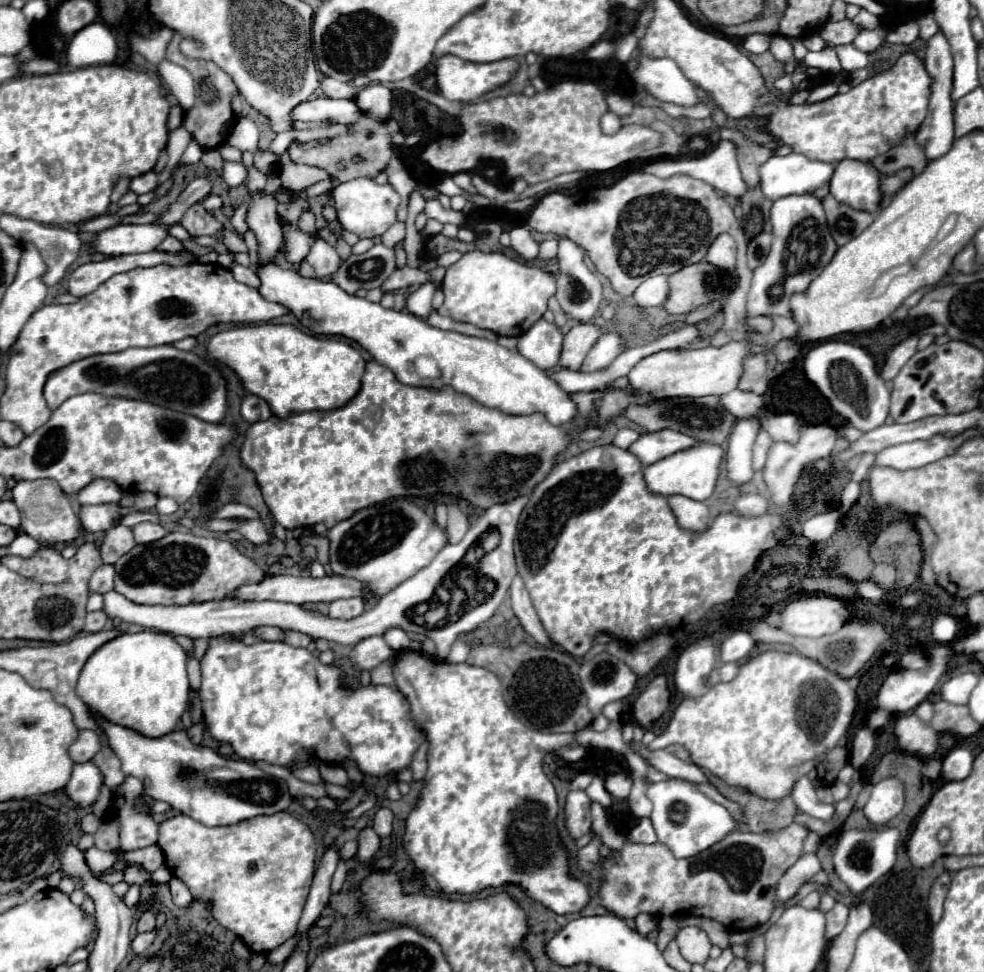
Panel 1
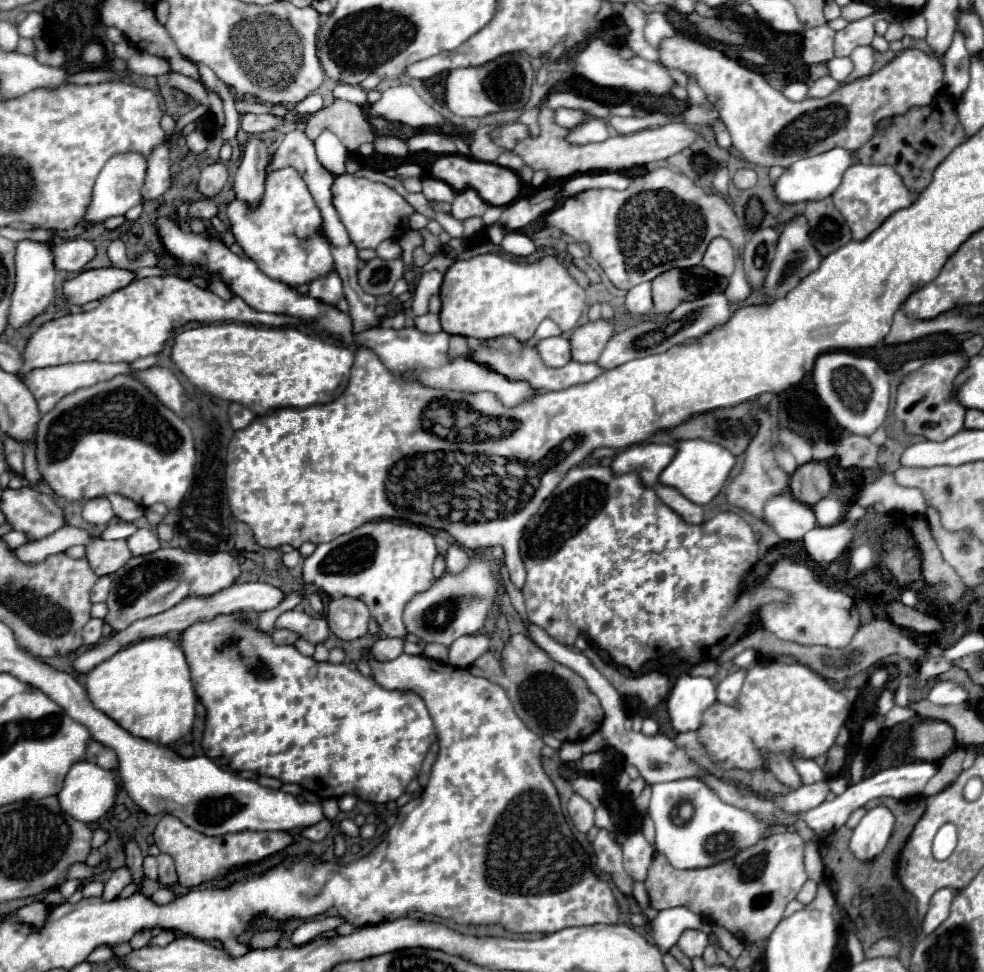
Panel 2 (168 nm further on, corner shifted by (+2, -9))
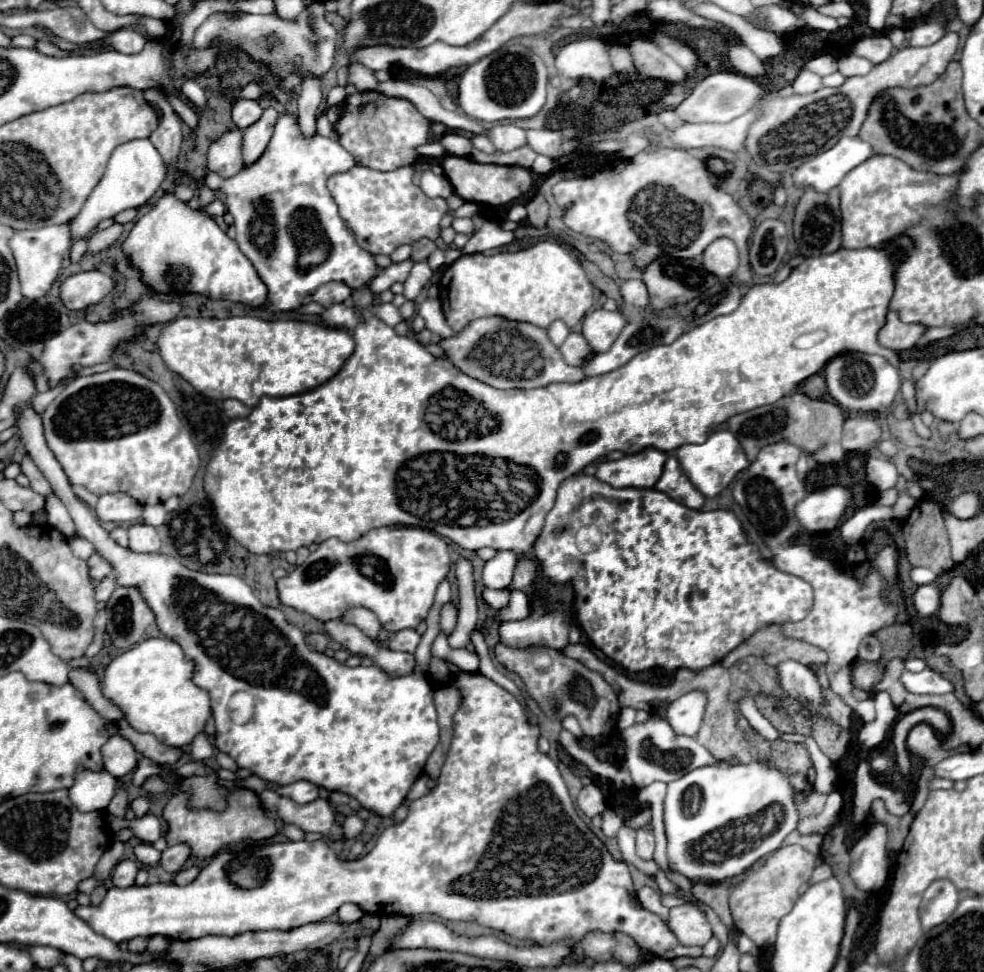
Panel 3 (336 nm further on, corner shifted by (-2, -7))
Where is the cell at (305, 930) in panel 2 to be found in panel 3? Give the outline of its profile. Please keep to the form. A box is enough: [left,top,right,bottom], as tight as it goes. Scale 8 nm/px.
[339,904,363,922]

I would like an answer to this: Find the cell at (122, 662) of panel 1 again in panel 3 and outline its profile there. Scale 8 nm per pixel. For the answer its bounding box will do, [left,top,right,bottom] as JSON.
[103,638,211,746]

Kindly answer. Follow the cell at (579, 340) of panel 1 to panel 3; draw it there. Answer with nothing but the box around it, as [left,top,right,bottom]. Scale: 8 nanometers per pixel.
[583,310,625,352]

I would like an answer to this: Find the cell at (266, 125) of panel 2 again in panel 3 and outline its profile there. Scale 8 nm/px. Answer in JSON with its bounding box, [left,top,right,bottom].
[231,98,261,128]

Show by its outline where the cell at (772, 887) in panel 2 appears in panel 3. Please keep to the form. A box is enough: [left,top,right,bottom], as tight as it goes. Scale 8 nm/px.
[727,846,815,948]

